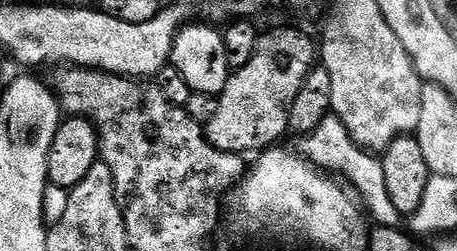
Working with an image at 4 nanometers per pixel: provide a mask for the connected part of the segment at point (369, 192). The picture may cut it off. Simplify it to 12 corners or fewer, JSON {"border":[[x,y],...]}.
{"border":[[335,114],[303,137],[304,159],[347,182],[379,227],[401,227],[381,157]]}

